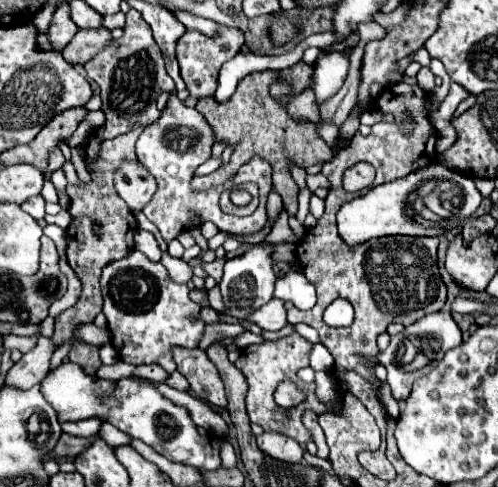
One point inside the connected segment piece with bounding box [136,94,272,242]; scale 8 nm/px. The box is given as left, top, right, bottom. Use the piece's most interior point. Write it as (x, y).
(181, 140)

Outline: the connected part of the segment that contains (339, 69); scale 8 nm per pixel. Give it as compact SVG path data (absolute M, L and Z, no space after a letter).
M346 50L342 52L322 52L314 64L314 84L312 90L316 94L316 102L322 104L330 96L334 96L340 86L344 84L344 78L348 74L348 56Z

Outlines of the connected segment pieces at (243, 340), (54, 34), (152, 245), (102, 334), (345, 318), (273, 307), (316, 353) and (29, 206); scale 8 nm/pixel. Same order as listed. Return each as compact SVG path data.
M242 332L242 334L238 334L238 338L234 338L234 344L240 350L246 348L246 346L250 346L250 344L260 344L260 342L264 342L264 338L260 338L258 334L252 334L252 332Z
M68 2L58 4L58 8L52 16L52 22L50 22L50 30L48 30L48 38L50 38L52 48L60 52L70 42L70 38L74 38L76 32L78 32L78 26L70 18Z
M138 230L136 236L134 236L134 242L136 242L136 250L146 254L146 258L150 258L152 262L160 262L162 252L158 248L158 242L156 242L154 234L150 234L146 230Z
M80 324L80 330L78 332L78 338L82 338L84 342L88 344L94 344L94 346L104 346L110 342L110 332L106 328L98 328L94 324Z
M334 300L324 312L324 322L336 328L350 326L352 324L352 304L348 300Z
M272 298L268 304L260 306L256 312L252 312L248 318L248 322L254 322L256 326L260 326L262 330L280 330L282 326L286 326L286 310L284 310L284 302L278 298Z
M313 344L313 348L310 353L310 366L314 370L330 370L334 364L332 355L328 349L322 344Z
M34 196L34 198L30 198L30 200L26 200L24 204L22 204L22 208L32 216L32 218L36 218L36 220L40 220L40 218L44 218L44 198L42 196Z

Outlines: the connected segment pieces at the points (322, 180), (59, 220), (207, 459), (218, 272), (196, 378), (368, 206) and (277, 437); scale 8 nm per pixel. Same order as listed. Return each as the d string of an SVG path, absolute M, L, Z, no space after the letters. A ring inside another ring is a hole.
M314 174L314 176L308 176L308 188L314 192L316 188L326 188L330 190L330 180L324 176L324 174Z
M60 210L56 216L50 216L50 214L46 214L46 218L44 218L48 224L56 224L56 226L60 226L62 230L66 230L68 228L68 224L70 224L70 214L68 214L68 210Z
M68 362L60 364L54 372L48 372L48 376L42 380L42 394L54 406L60 424L100 416L128 436L152 446L158 454L172 462L196 466L200 470L216 470L222 464L220 444L208 436L200 436L188 410L170 402L168 398L162 398L162 394L158 394L150 382L134 382L134 378L102 382L100 378L88 376L82 368Z
M221 258L219 260L214 260L210 263L203 263L201 262L200 265L214 280L216 280L216 284L220 284L222 276L223 276L223 267L226 260L225 258Z
M176 348L174 362L178 364L178 372L190 382L192 394L196 398L202 398L202 402L210 402L216 408L228 406L224 394L224 382L204 350Z
M430 164L394 182L374 186L364 196L358 196L346 202L338 212L338 222L340 222L338 234L348 246L358 246L362 242L368 242L372 238L382 238L382 236L440 236L444 230L448 232L452 228L458 228L464 222L464 220L460 222L452 220L452 214L460 206L462 194L466 194L466 208L468 204L472 204L470 212L466 210L466 214L476 212L476 208L482 202L482 196L476 190L472 178L446 170L438 164ZM426 182L438 182L436 194L416 194L416 190Z
M262 432L260 436L256 436L256 440L258 440L258 448L276 460L290 464L298 464L304 460L304 448L290 436L278 432Z

